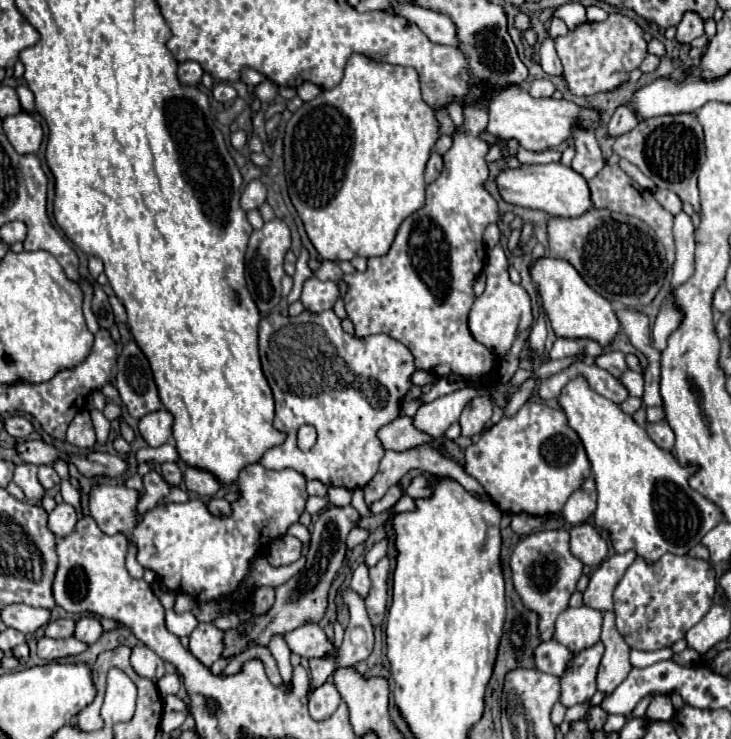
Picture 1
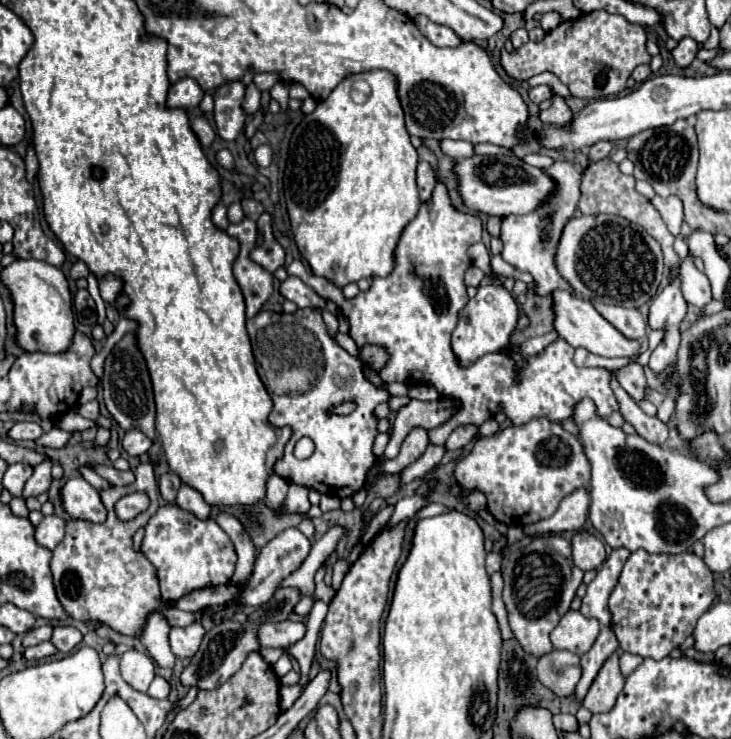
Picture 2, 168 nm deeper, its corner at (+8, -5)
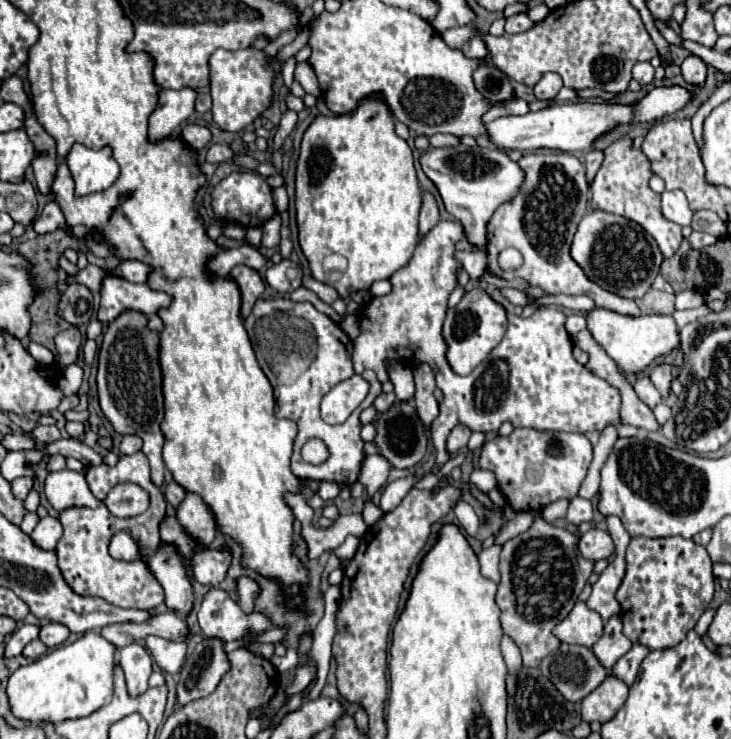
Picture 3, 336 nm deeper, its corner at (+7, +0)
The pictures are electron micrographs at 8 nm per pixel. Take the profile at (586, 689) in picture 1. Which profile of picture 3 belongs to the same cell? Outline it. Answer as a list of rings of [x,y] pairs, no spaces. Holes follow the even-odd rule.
[[[615,615],[605,623],[601,639],[591,647],[599,663],[609,671],[619,657],[631,649],[631,641],[621,631],[621,617]]]

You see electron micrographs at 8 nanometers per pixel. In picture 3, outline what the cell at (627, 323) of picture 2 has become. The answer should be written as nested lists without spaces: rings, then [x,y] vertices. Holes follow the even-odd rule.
[[[525,153],[519,161],[527,177],[521,185],[517,197],[501,205],[487,225],[489,239],[489,271],[503,279],[521,277],[531,285],[541,287],[545,293],[565,293],[565,295],[587,295],[597,307],[641,317],[641,309],[633,299],[617,297],[601,289],[597,283],[589,281],[583,269],[571,259],[569,245],[573,233],[577,231],[577,221],[587,211],[589,185],[585,177],[585,165],[569,153]],[[507,247],[515,247],[523,255],[523,265],[515,271],[503,271],[499,267],[499,253]]]

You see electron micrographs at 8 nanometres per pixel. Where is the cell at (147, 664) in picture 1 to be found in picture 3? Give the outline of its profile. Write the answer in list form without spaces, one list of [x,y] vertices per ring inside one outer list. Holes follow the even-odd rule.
[[[131,643],[127,647],[123,647],[119,651],[121,659],[121,667],[125,671],[125,679],[127,679],[127,689],[131,695],[141,695],[147,689],[147,681],[149,675],[153,673],[151,669],[151,655],[147,653],[147,649],[141,643]]]

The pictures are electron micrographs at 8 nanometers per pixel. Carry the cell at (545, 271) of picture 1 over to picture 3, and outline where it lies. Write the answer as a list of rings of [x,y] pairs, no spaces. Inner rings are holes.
[[[595,307],[587,313],[587,331],[603,347],[603,351],[619,365],[623,373],[635,373],[635,375],[647,369],[657,357],[669,353],[673,347],[679,345],[675,319],[667,315],[625,317],[615,311]]]

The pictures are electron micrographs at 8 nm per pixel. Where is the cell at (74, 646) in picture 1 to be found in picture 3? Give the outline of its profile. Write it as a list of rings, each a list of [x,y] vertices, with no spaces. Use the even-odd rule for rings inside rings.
[[[41,639],[31,641],[31,643],[23,649],[23,655],[25,655],[27,659],[37,659],[37,657],[41,657],[41,655],[45,655],[45,653],[47,653],[47,645],[45,645]]]

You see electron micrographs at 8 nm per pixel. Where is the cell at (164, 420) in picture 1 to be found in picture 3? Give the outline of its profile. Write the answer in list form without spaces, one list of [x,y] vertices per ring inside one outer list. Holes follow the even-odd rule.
[[[125,435],[121,441],[121,455],[133,455],[143,447],[143,439],[137,435]]]

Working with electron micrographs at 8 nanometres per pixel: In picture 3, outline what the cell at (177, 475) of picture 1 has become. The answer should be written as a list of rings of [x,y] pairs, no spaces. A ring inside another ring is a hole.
[[[171,481],[171,483],[167,483],[165,485],[165,499],[173,505],[173,507],[177,507],[179,503],[181,503],[181,497],[185,495],[185,489],[181,487],[181,485],[177,485],[175,481]]]

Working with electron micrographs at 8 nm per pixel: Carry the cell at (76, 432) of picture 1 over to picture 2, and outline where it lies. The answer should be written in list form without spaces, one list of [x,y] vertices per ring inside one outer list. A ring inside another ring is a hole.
[[[52,428],[50,432],[42,434],[42,436],[36,440],[36,444],[38,444],[38,446],[44,446],[44,448],[62,448],[62,446],[68,442],[68,438],[70,438],[70,432],[60,430],[60,428]]]

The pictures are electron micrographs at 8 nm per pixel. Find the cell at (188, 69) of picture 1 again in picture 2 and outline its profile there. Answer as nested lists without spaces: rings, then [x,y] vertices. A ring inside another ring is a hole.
[[[184,78],[170,86],[166,102],[168,102],[168,108],[182,108],[182,110],[190,112],[192,108],[196,108],[200,104],[202,96],[204,96],[204,92],[198,86],[198,82],[192,78]]]

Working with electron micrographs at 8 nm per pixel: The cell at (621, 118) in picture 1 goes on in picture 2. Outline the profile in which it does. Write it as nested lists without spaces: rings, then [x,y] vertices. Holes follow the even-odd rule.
[[[598,142],[588,150],[588,158],[590,158],[590,162],[600,162],[610,154],[610,150],[612,150],[610,142]]]

